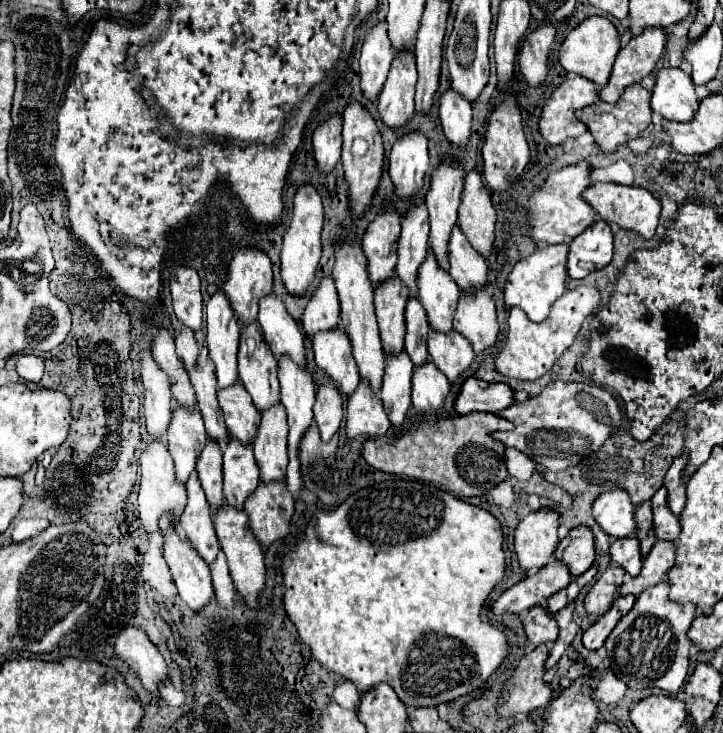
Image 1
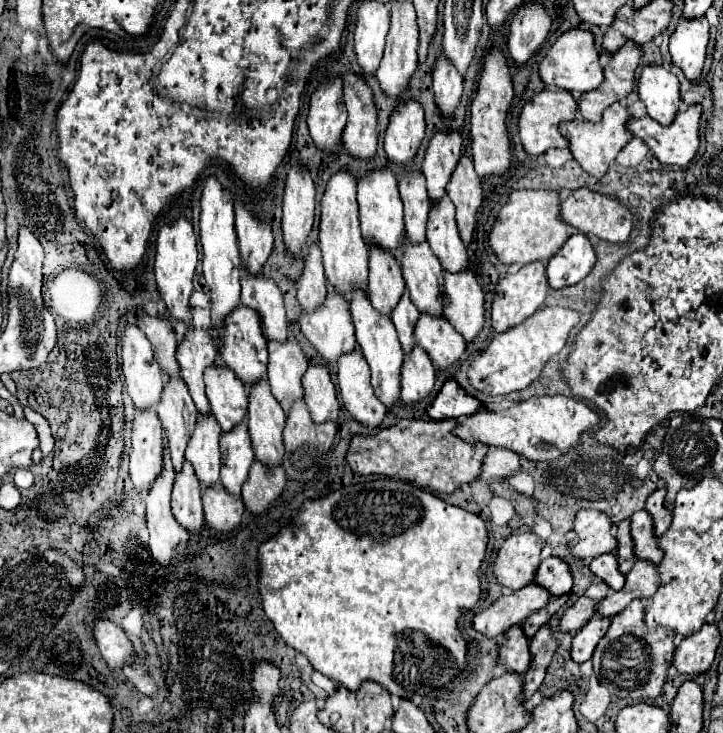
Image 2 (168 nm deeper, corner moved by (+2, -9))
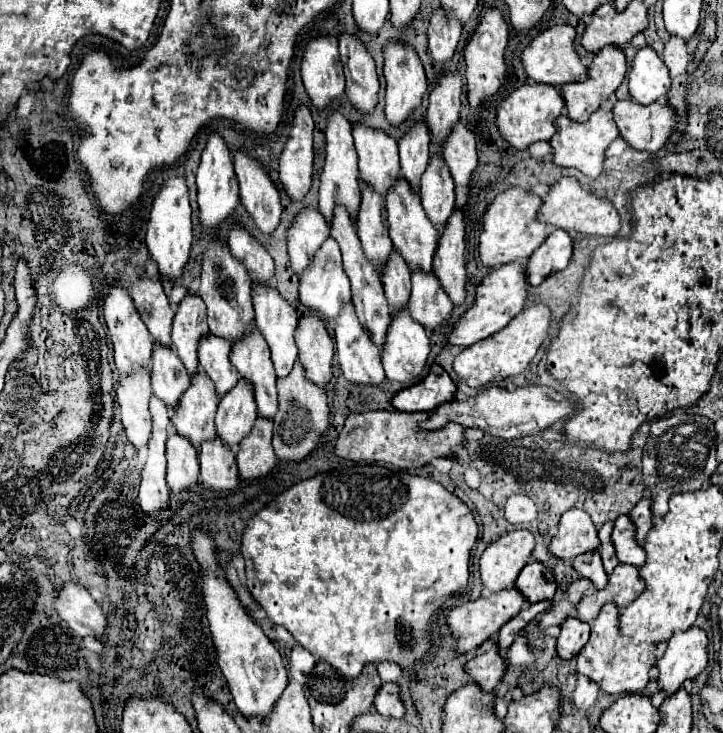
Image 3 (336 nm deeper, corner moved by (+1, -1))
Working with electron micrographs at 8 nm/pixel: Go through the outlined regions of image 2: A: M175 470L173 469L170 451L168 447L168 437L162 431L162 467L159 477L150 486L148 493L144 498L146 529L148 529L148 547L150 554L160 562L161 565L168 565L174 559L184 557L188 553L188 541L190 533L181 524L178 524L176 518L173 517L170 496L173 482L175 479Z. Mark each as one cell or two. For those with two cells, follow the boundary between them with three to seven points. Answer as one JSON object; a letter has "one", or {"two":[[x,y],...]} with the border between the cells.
{"A":"one"}

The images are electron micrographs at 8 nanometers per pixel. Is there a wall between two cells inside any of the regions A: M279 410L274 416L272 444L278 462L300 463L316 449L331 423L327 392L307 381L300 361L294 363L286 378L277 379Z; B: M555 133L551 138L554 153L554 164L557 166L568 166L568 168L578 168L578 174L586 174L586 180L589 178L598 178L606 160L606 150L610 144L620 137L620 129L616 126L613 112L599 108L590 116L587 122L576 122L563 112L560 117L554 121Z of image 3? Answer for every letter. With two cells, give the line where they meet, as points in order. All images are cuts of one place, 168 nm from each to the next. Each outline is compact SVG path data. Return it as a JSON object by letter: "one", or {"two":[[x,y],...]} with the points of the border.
{"A":"one","B":"one"}

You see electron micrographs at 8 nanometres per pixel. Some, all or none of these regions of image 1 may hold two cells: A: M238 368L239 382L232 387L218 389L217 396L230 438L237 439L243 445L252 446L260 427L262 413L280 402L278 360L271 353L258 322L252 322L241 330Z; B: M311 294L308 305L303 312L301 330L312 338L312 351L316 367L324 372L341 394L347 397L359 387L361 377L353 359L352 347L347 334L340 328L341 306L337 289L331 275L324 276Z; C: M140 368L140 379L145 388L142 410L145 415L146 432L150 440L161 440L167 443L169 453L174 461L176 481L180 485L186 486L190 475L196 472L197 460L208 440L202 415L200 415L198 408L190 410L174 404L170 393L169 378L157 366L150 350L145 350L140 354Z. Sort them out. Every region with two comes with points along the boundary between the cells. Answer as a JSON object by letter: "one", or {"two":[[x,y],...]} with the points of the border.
{"A":{"two":[[239,380],[250,396],[252,403],[261,413]]},"B":{"two":[[339,328],[335,327],[330,330],[316,332],[311,337]]},"C":{"two":[[175,405],[170,422],[167,425],[167,442]]}}

